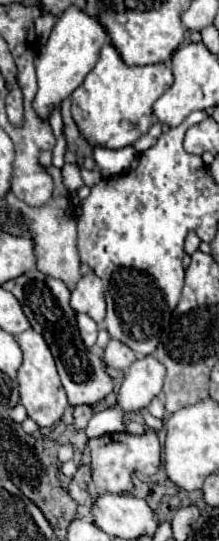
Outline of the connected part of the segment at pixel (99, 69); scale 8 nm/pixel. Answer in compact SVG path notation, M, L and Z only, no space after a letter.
M108 42L100 50L100 58L86 80L72 92L72 118L92 146L124 148L142 138L152 124L154 102L172 86L174 78L164 64L126 66L114 46Z

